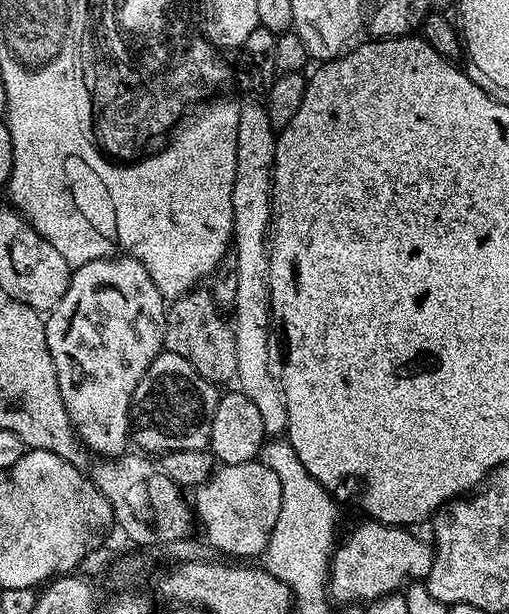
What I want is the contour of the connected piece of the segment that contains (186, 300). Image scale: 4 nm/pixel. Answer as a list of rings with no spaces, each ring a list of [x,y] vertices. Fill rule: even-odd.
[[[207,289],[189,290],[181,298],[171,299],[164,312],[164,350],[182,356],[190,368],[194,368],[207,382],[221,384],[232,382],[238,368],[238,356],[234,352],[234,332],[229,319],[216,307]]]

